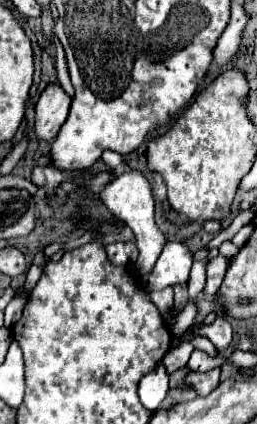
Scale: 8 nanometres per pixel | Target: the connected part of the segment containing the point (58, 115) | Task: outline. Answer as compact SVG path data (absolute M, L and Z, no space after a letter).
M59 83L49 85L39 101L35 103L35 135L39 141L53 141L67 119L71 97L63 91Z

